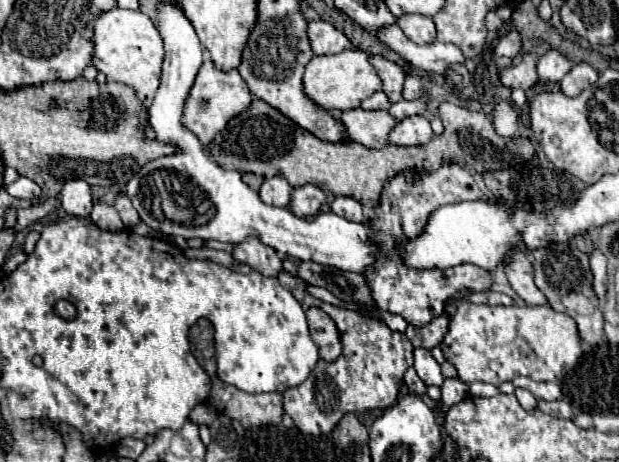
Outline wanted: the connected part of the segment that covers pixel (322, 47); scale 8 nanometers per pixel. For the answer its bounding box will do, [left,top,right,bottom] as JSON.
[308,22,356,54]

